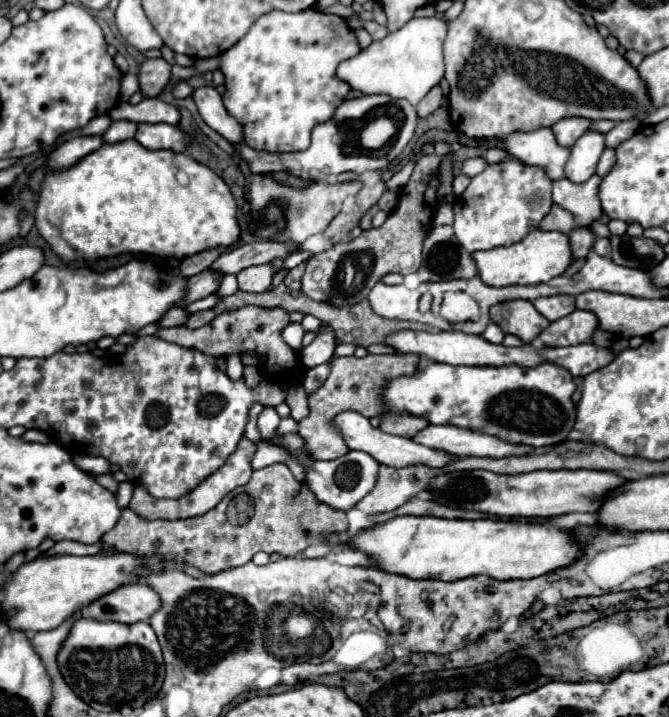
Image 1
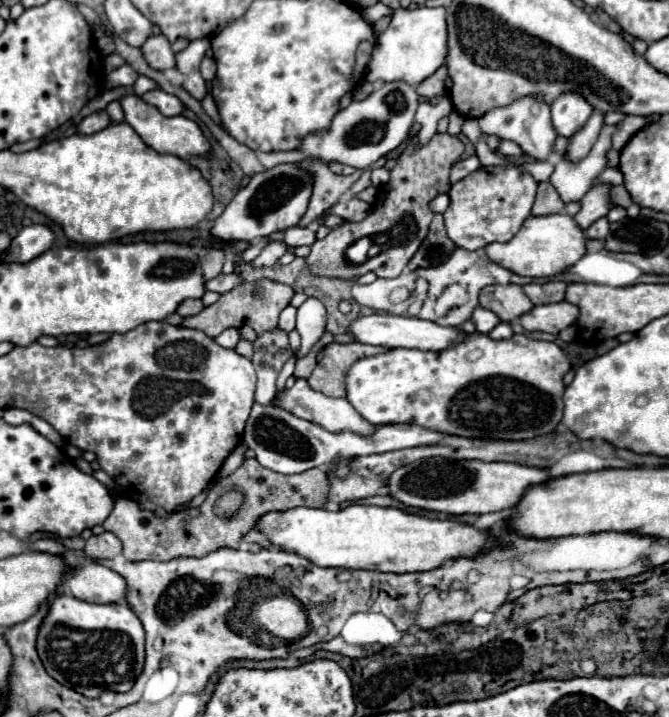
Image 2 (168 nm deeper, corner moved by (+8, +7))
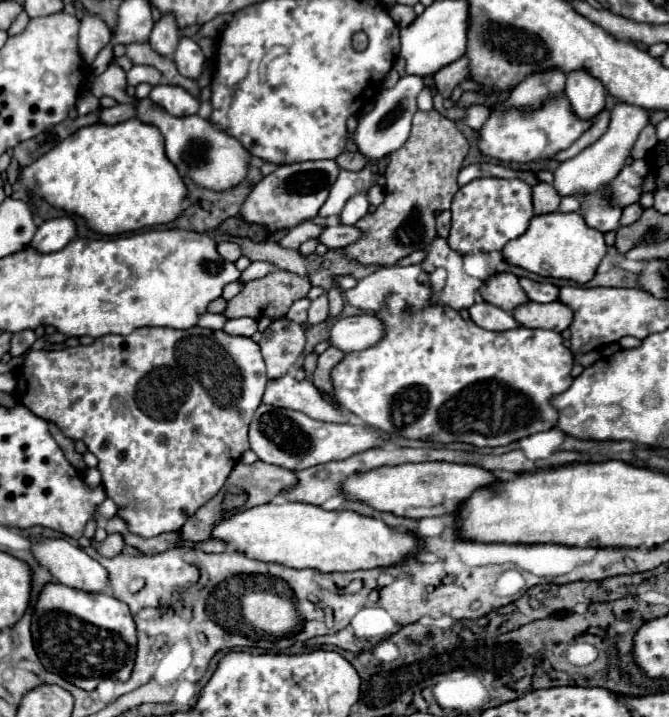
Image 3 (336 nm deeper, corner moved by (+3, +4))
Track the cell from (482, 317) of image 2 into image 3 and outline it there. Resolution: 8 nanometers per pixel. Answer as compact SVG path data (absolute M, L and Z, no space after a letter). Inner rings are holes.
M485 300L481 302L475 302L471 308L469 308L469 314L471 314L471 320L485 328L485 330L493 330L493 332L501 332L501 330L511 330L511 328L517 328L517 322L513 320L513 314L511 312L505 312L501 308L497 308L495 304L489 304Z

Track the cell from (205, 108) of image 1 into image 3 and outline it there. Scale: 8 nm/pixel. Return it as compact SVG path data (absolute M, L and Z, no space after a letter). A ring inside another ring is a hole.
M181 38L179 40L179 46L175 50L175 64L177 64L177 70L179 74L187 76L187 78L193 78L197 80L203 72L203 62L205 62L205 56L199 48L199 44L193 40L193 38Z

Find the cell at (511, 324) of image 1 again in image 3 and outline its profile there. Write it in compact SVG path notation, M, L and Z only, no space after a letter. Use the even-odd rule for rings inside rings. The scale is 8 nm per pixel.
M501 272L501 274L487 278L483 282L483 286L479 288L479 294L485 302L495 304L507 312L511 312L513 308L517 308L519 304L525 304L529 300L525 296L523 288L519 286L517 276L509 274L509 272Z

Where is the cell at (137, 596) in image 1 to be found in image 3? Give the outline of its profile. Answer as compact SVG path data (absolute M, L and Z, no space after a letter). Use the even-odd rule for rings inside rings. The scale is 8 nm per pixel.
M31 536L31 554L35 560L61 584L67 584L71 588L81 588L85 592L101 592L109 584L105 568L93 560L89 554L85 554L79 546L73 546L65 538L43 538L43 536Z

